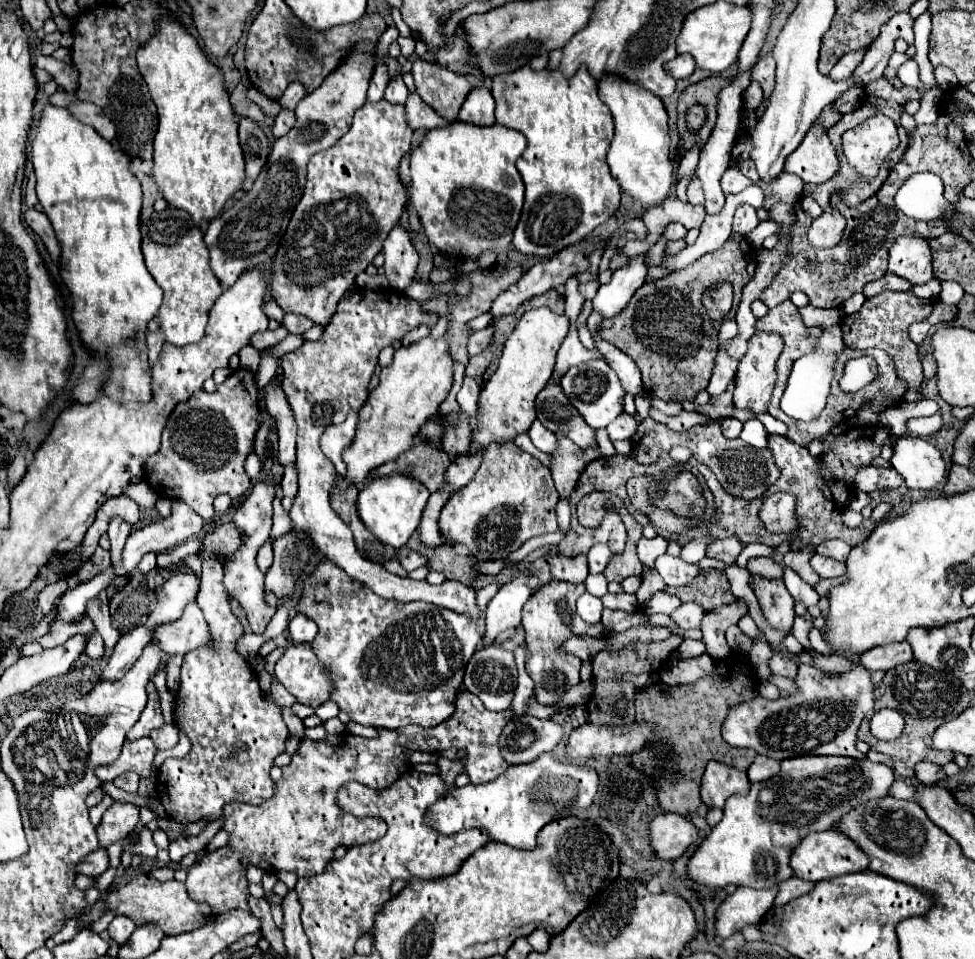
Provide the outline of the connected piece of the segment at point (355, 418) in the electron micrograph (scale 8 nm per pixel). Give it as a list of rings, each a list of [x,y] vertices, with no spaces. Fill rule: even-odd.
[[[353,410],[347,414],[345,422],[327,426],[327,430],[321,436],[321,450],[335,464],[335,470],[339,476],[347,474],[347,464],[343,462],[341,456],[351,446],[351,442],[355,440],[357,422],[359,422],[359,412]]]

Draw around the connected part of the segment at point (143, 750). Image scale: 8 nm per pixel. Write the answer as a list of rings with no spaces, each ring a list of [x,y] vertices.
[[[139,738],[135,742],[125,742],[123,744],[123,752],[121,756],[107,766],[97,766],[95,768],[95,776],[99,780],[113,780],[115,776],[133,770],[139,776],[145,778],[155,778],[155,774],[151,772],[151,764],[155,758],[155,744],[151,742],[151,738]]]

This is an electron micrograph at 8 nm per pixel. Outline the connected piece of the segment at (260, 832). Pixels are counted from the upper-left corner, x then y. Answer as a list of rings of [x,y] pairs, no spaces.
[[[459,692],[457,694],[457,706],[455,714],[431,728],[431,730],[419,730],[419,726],[407,726],[403,730],[379,730],[377,738],[361,738],[361,736],[327,736],[325,740],[301,740],[299,750],[293,754],[293,760],[289,766],[283,768],[281,780],[275,784],[275,794],[271,800],[267,800],[263,806],[251,806],[251,804],[227,804],[223,814],[227,814],[225,828],[231,832],[231,840],[227,846],[217,848],[215,852],[203,856],[197,864],[189,868],[187,874],[187,890],[197,902],[207,902],[215,912],[227,912],[235,908],[249,910],[247,906],[247,878],[245,868],[247,864],[259,866],[263,870],[289,870],[299,876],[317,876],[325,870],[325,866],[333,860],[337,846],[355,846],[355,844],[367,844],[375,842],[385,836],[387,824],[381,818],[355,818],[351,814],[345,814],[335,804],[335,792],[339,786],[343,786],[349,780],[357,780],[371,788],[387,788],[391,782],[395,782],[403,770],[409,766],[409,750],[423,750],[423,752],[443,752],[449,748],[463,750],[467,748],[465,758],[465,772],[469,774],[473,784],[485,784],[493,782],[497,776],[501,776],[509,764],[501,756],[499,750],[499,736],[503,728],[515,720],[515,714],[511,710],[505,712],[489,712],[483,702],[471,694],[471,692]]]

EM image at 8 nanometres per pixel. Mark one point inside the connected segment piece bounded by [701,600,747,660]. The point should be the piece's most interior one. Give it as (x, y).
(715, 623)

